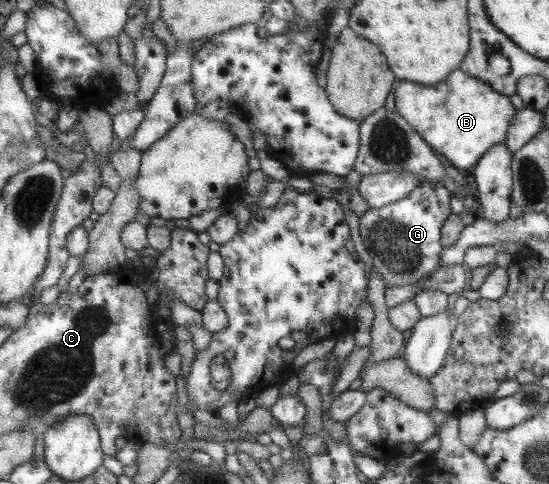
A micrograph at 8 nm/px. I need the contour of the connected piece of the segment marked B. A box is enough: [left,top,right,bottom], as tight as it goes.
[394,70,515,173]

